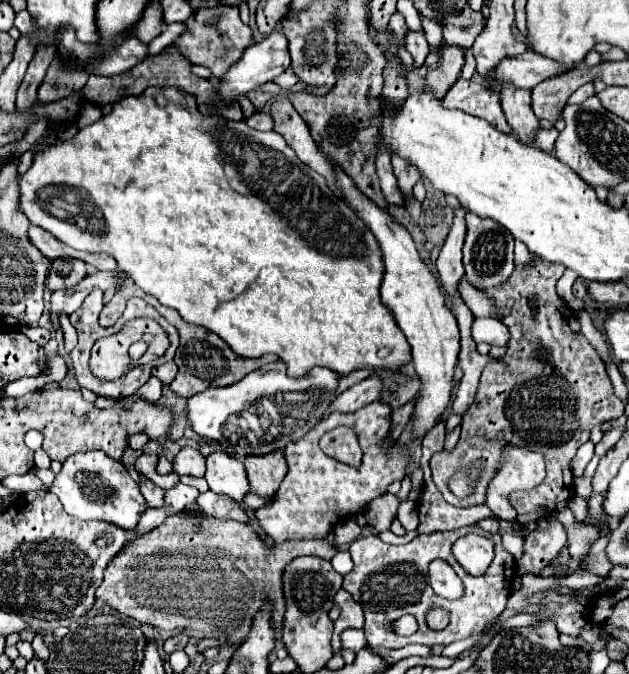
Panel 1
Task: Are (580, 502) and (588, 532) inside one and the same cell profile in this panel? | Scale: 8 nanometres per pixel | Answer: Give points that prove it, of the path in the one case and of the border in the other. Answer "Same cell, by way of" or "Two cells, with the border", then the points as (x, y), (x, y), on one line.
Two cells, with the border (567, 501), (568, 507), (570, 507), (572, 513), (574, 513), (574, 515), (576, 516), (576, 519), (578, 521), (585, 521)

